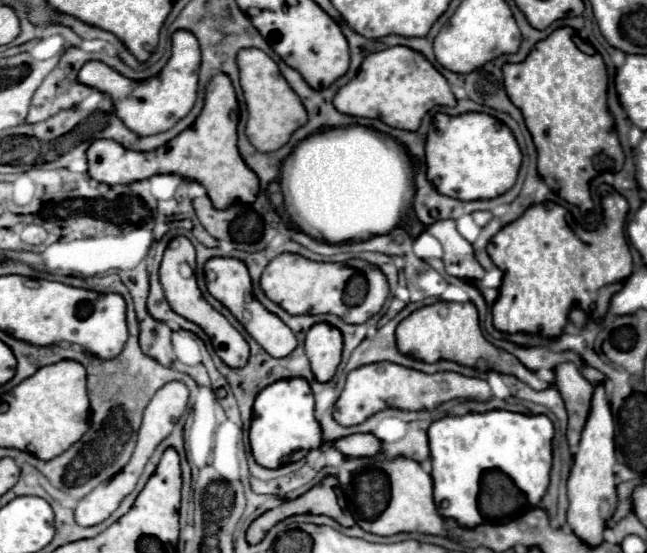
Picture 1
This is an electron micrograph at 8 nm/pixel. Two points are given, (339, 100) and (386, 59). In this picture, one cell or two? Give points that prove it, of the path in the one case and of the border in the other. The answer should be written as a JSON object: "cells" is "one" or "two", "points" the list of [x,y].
{"cells":"one","points":[[370,84]]}

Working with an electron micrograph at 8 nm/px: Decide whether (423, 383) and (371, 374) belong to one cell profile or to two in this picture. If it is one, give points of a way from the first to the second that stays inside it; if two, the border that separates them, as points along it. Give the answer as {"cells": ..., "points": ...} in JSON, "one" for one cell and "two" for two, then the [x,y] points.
{"cells":"one","points":[[397,377]]}

